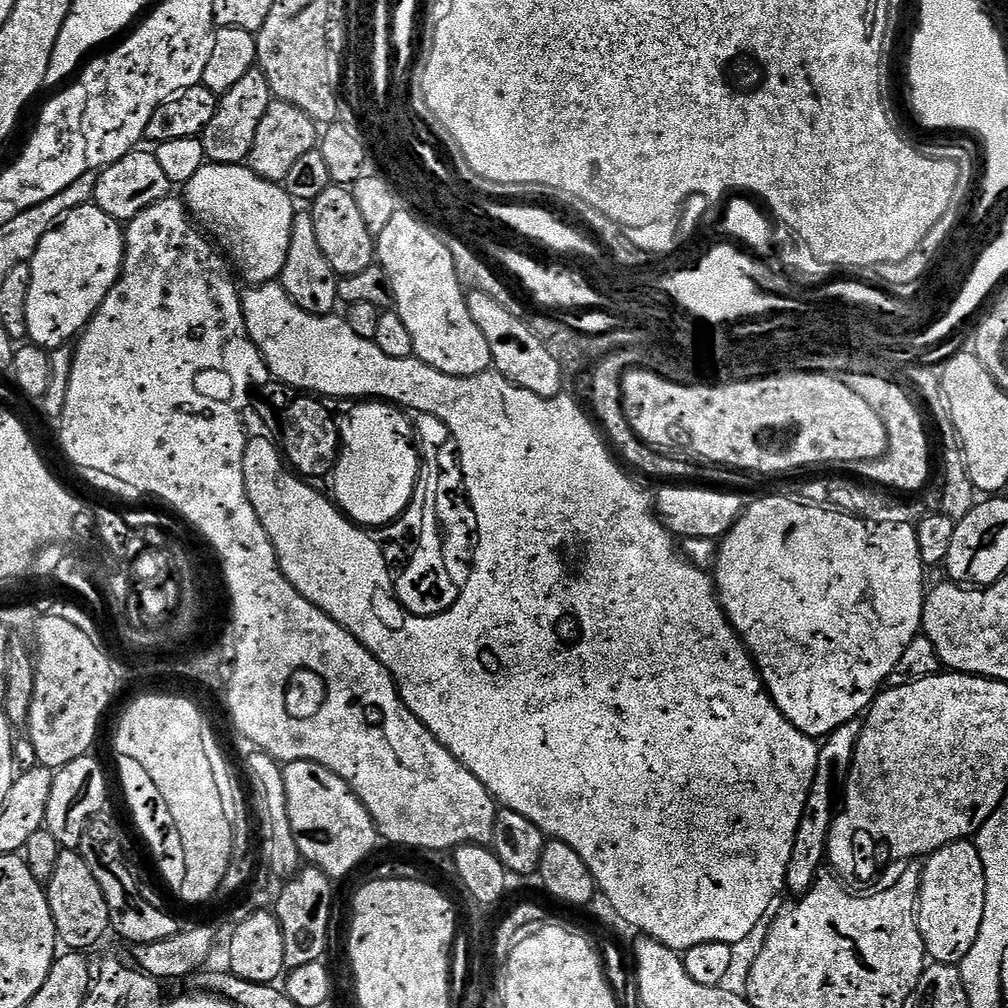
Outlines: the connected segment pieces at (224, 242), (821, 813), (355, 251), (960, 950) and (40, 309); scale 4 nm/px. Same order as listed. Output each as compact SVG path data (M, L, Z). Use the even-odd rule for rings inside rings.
M205 162L198 174L183 185L182 192L193 221L219 245L231 267L244 275L245 285L279 281L298 215L297 205L285 188L277 181L263 180L244 164Z
M859 719L846 722L842 726L838 726L838 730L834 730L829 736L823 737L820 744L818 770L814 770L814 782L810 786L810 798L806 798L806 810L802 810L802 822L798 822L798 830L794 834L794 850L790 850L790 862L786 866L786 882L784 887L789 893L793 892L793 897L805 896L814 886L817 876L821 875L823 868L820 867L825 867L828 858L830 830L832 829L832 823L836 820L836 811L841 803L842 793L847 785L848 776L852 773L852 759L858 746L861 727L862 724Z
M347 187L328 188L318 194L316 200L311 201L310 208L314 234L318 234L318 246L322 246L322 254L326 254L326 259L330 261L330 266L334 266L337 276L362 274L362 270L373 267L376 260L374 233L366 226L366 221Z
M971 839L959 840L942 846L923 861L924 872L919 873L920 898L916 921L922 934L924 951L929 961L938 964L960 965L970 954L970 946L978 942L978 930L982 930L982 910L986 910L986 874L982 870L982 858Z
M89 202L68 213L44 235L42 242L38 242L38 250L30 261L30 295L26 298L26 326L31 343L51 350L75 341L83 333L124 268L124 233L121 221L108 216L96 203Z

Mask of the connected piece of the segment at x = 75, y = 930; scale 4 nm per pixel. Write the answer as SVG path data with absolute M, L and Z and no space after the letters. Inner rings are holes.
M61 851L58 866L46 885L50 914L54 918L56 939L68 950L89 950L110 932L110 910L106 906L106 894L98 886L98 878L90 874L90 866L80 857L79 851Z

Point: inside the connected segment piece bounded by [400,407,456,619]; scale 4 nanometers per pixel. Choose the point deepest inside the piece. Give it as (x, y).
(427, 594)

